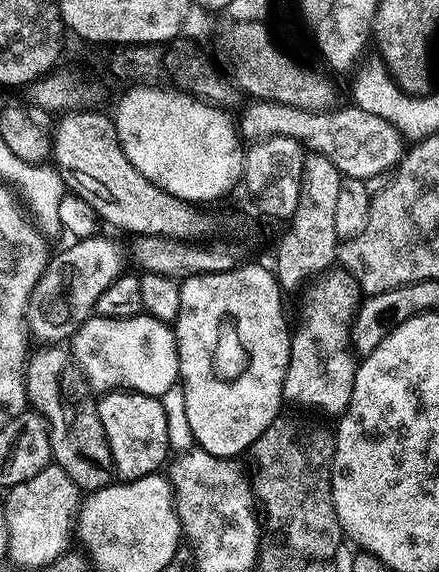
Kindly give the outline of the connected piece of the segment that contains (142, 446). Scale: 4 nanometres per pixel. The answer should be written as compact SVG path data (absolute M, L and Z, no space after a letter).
M116 390L102 393L97 400L101 426L105 426L105 438L109 438L109 450L113 454L115 475L126 482L154 476L168 463L169 429L165 427L165 406L157 396L140 392Z

